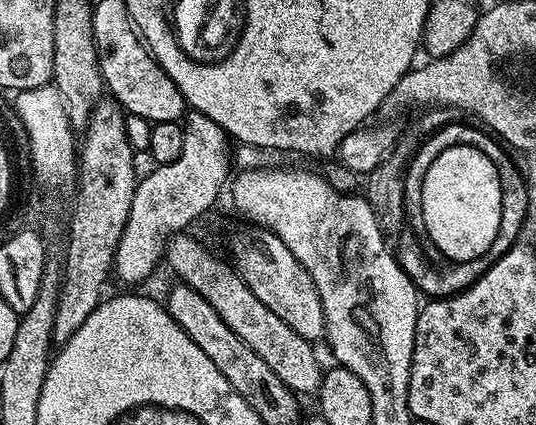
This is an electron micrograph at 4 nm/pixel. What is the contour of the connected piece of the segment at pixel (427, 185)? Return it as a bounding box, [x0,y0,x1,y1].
[419,145,501,261]

